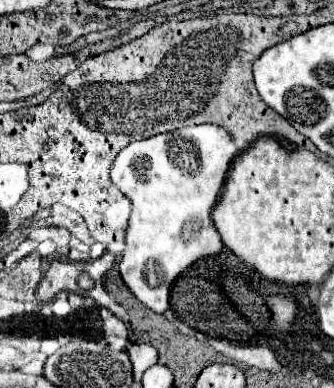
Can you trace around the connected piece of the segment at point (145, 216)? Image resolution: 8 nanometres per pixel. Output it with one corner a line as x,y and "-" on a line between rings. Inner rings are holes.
199,124
199,126
179,128
173,132
163,132
145,140
131,142
115,156
109,172
111,182
133,204
127,238
125,238
125,250
119,262
119,272
127,288
149,310
163,314
169,308
169,294
171,294
173,282
185,270
193,268
199,260
217,258
223,252
225,244
213,224
211,212
221,196
225,176
233,164
231,160
235,160
239,154
241,150
235,148
233,136
225,128
217,124

